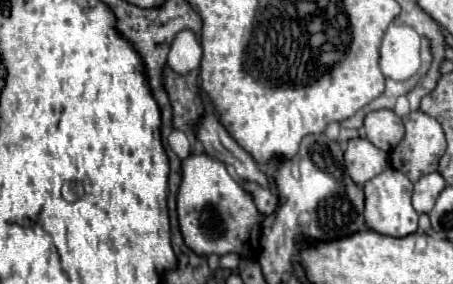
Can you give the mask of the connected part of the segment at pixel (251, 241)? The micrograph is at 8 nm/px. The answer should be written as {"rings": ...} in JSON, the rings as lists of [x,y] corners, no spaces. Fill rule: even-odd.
{"rings":[[[206,153],[182,159],[182,183],[178,191],[178,221],[184,243],[196,255],[252,255],[260,241],[262,215],[256,211],[254,199],[228,173],[226,165]]]}

